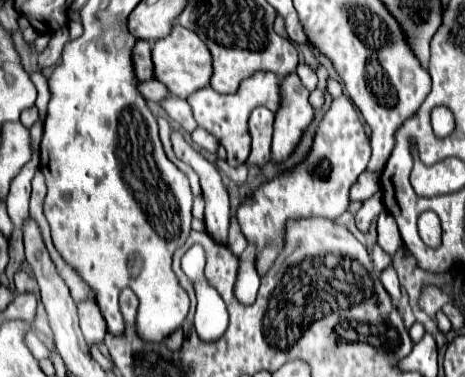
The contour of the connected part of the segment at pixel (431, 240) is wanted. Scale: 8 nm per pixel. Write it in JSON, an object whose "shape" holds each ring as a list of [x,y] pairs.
{"shape":[[[427,211],[418,218],[418,231],[428,246],[436,248],[441,244],[442,229],[439,217],[435,213]]]}

